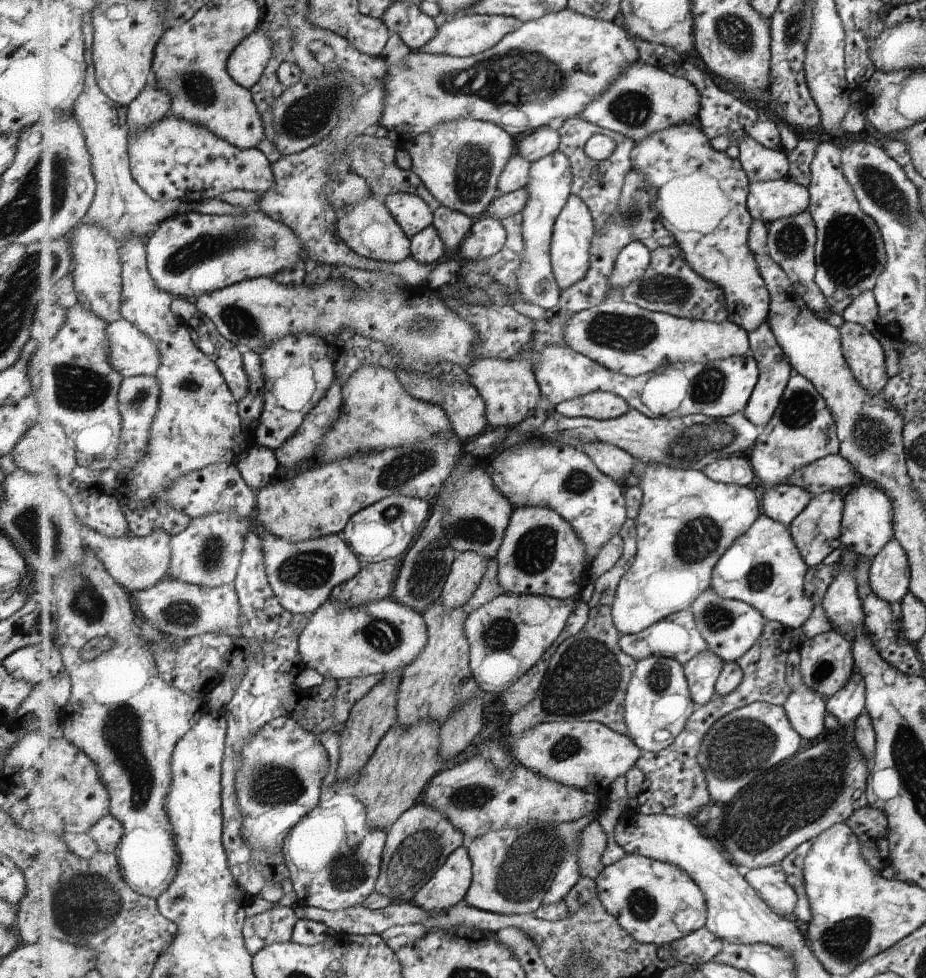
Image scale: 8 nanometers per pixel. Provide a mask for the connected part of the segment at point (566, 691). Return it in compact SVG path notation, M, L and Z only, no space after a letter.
M640 485L629 488L625 498L631 515L628 516L620 532L624 540L623 556L613 570L594 583L594 595L588 603L590 612L587 626L581 630L581 633L569 636L569 640L565 640L557 648L537 696L525 708L521 708L511 716L506 732L513 736L521 737L527 730L551 721L585 720L602 722L623 736L631 738L625 718L625 699L629 682L637 670L638 661L621 648L622 632L613 624L612 610L617 586L637 556L635 518L639 516L639 508L643 504L643 490Z

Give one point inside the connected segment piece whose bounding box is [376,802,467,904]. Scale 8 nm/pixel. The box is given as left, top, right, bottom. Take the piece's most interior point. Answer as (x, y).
(420, 842)

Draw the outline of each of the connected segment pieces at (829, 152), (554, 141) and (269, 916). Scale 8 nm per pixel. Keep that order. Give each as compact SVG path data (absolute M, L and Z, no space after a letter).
M830 141L819 142L812 164L812 183L808 186L811 196L809 212L812 213L818 228L816 244L816 281L825 293L829 310L842 315L853 300L865 291L873 291L885 270L885 244L877 221L865 214L857 198L855 188L849 184L842 168L843 150Z
M547 126L527 135L517 144L516 150L523 158L527 158L529 162L534 163L540 158L559 151L560 142L561 134L559 134L558 129Z
M281 905L246 919L244 937L249 952L255 956L265 946L291 941L297 921L295 906Z

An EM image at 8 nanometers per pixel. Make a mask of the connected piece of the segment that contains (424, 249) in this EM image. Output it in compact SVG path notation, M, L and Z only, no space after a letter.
M434 225L411 238L412 256L420 263L433 265L446 258L447 246Z

